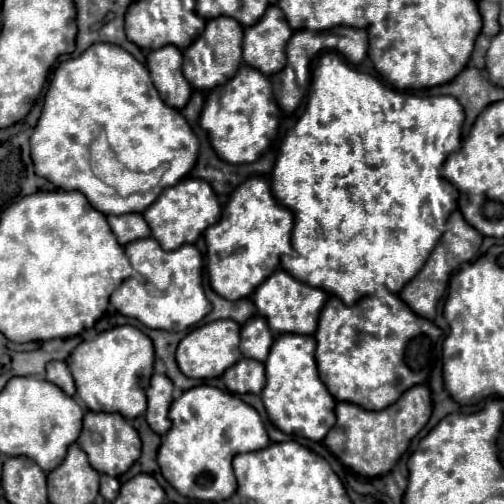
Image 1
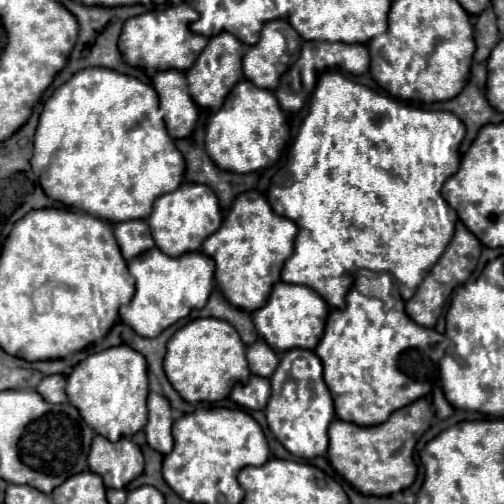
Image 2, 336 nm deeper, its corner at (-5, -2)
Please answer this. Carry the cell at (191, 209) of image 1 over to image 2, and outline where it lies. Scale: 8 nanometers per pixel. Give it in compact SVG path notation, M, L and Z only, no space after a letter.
M184 182L174 192L160 196L154 202L154 210L148 218L148 226L154 234L154 242L160 250L166 250L170 256L186 254L186 250L200 250L202 242L218 230L222 222L222 212L218 206L218 198L206 184L190 184Z

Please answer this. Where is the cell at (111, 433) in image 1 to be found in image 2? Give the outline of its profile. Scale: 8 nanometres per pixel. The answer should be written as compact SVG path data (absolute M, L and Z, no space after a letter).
M94 436L88 468L104 478L106 488L124 488L144 470L140 446L130 438L110 442L104 436Z

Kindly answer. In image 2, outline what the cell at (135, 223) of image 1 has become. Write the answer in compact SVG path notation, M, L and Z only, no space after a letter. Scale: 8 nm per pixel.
M146 220L118 222L114 228L114 236L118 238L120 250L126 260L130 260L130 258L150 250L150 246L154 246L150 226L146 224Z

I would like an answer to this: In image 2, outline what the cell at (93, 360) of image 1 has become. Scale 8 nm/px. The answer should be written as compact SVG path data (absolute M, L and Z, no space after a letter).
M126 344L90 354L74 366L72 374L68 376L66 394L70 404L78 406L78 412L82 414L82 418L86 418L86 422L90 422L90 428L96 434L110 438L110 442L134 436L146 424L146 358Z

